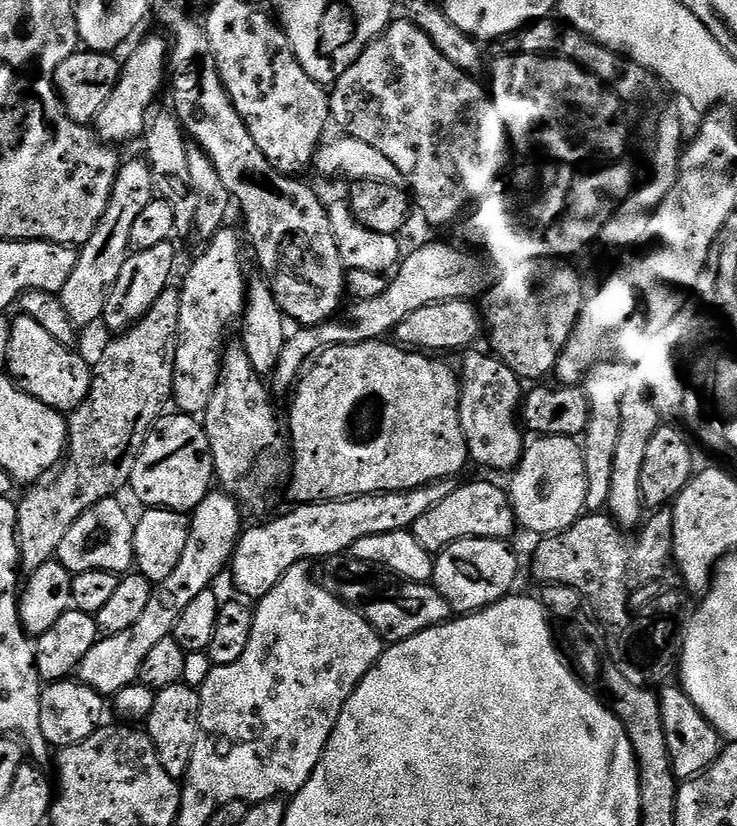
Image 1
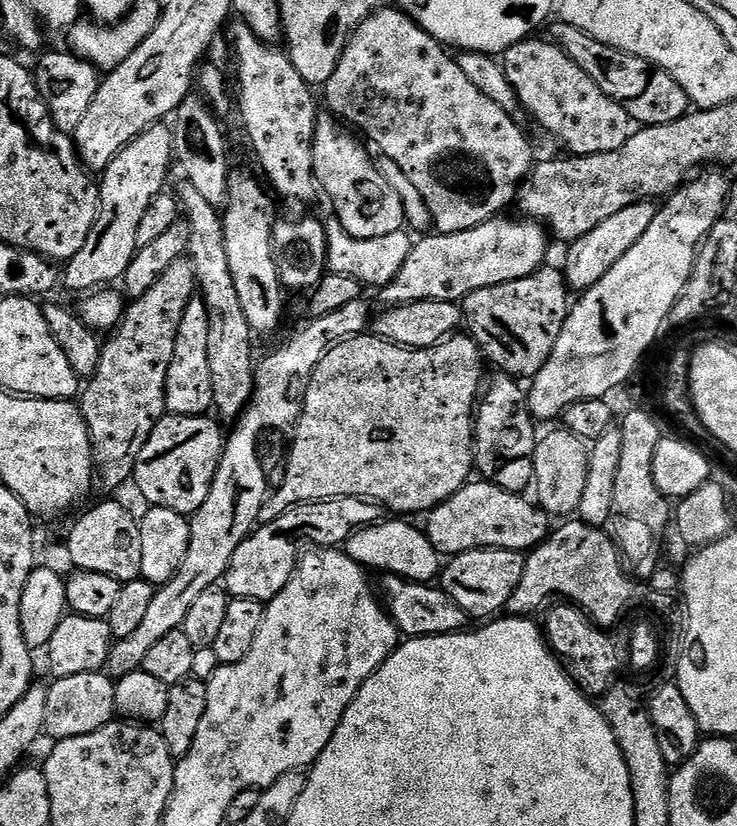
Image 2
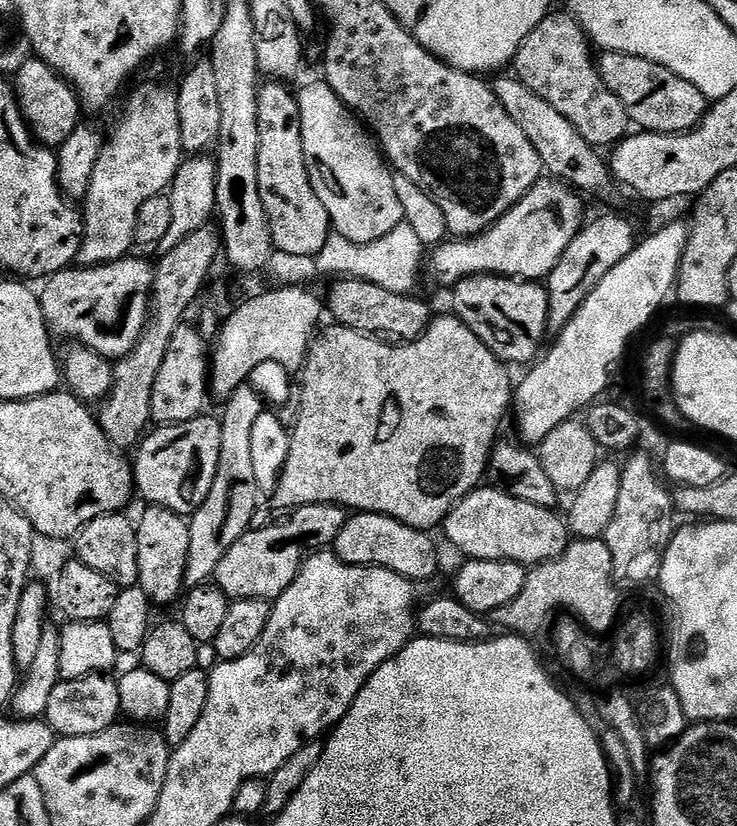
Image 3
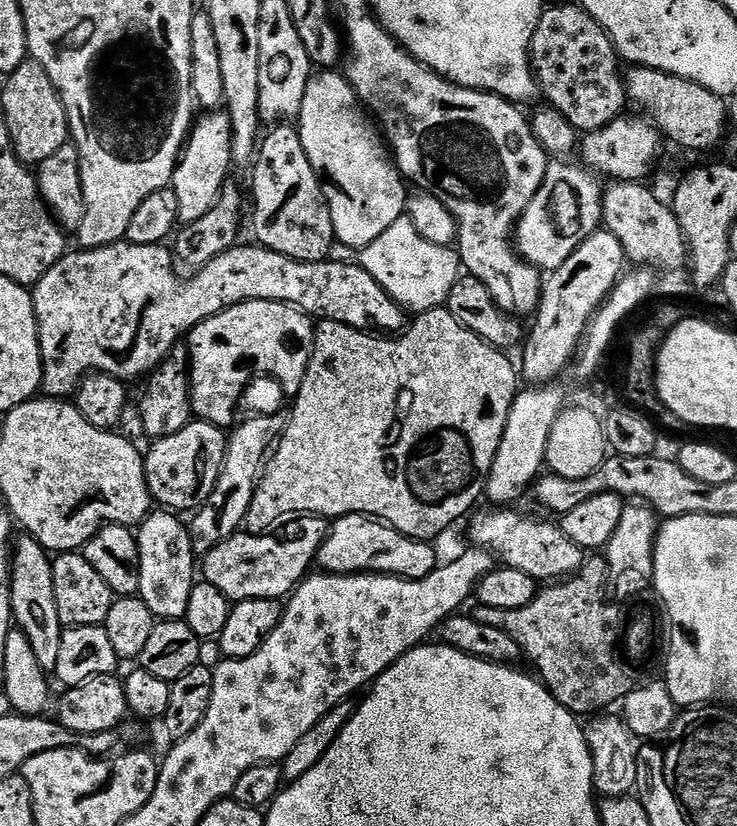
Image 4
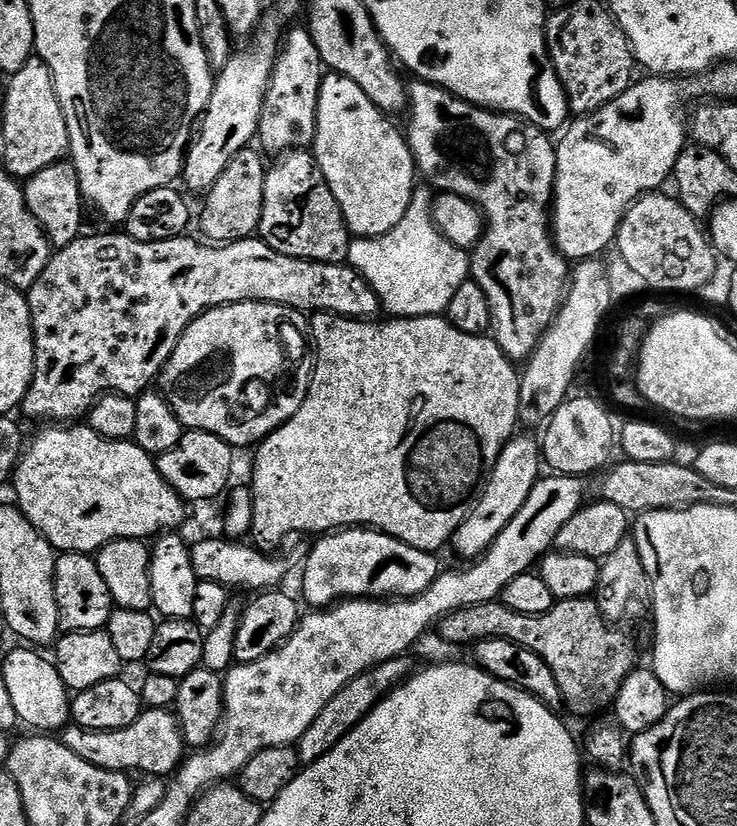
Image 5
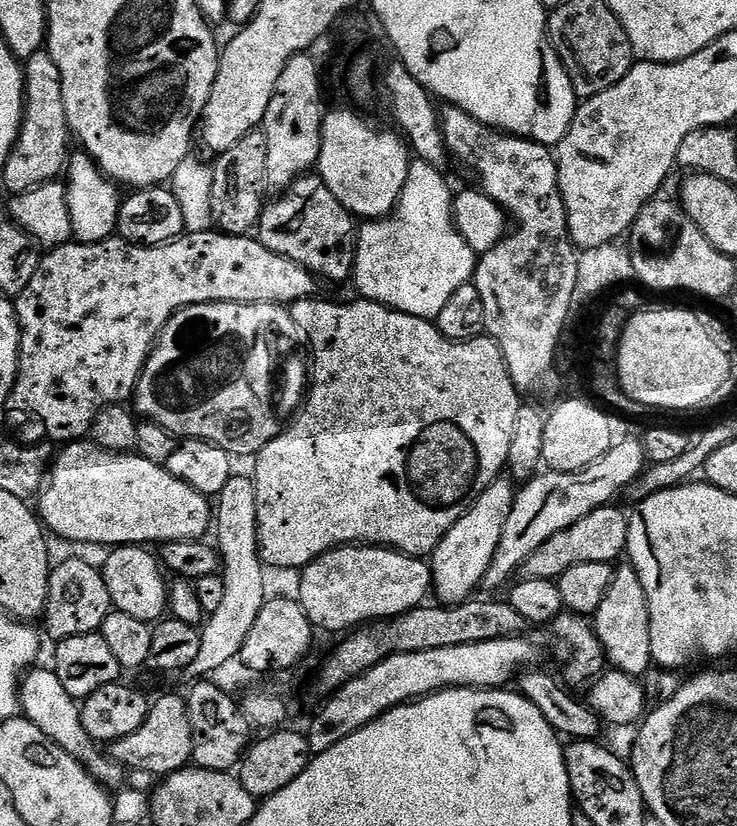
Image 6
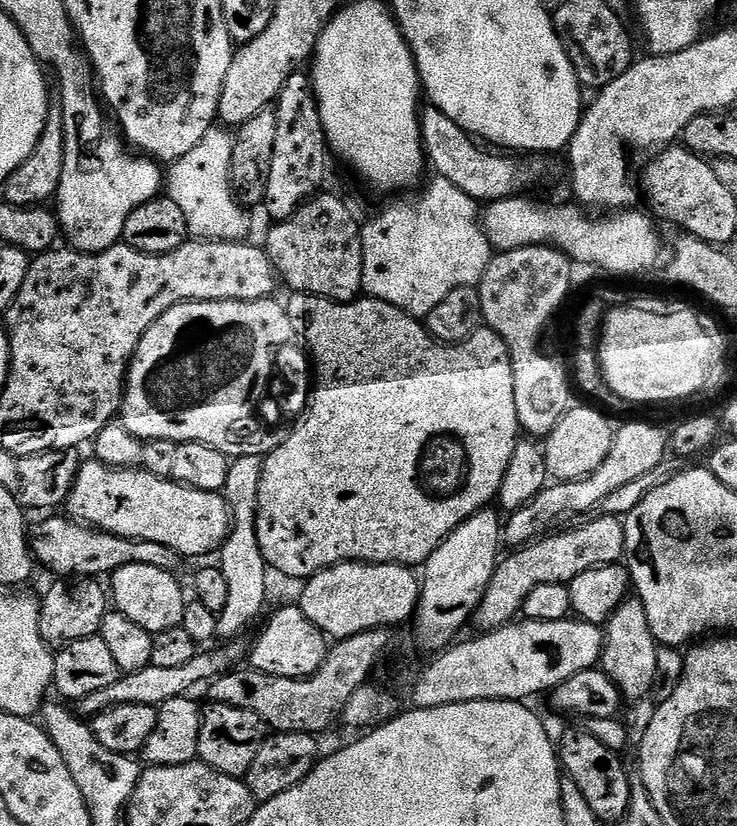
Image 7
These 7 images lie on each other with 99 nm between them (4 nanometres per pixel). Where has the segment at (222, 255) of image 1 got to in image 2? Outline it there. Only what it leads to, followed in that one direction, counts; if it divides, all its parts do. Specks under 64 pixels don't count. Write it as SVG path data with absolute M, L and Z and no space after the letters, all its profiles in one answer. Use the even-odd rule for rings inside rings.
M193 298L186 306L182 326L178 326L178 342L174 342L174 359L170 361L170 374L166 374L164 407L174 416L202 416L213 411L210 386L210 358L206 354L206 337L210 322L206 318L204 301Z

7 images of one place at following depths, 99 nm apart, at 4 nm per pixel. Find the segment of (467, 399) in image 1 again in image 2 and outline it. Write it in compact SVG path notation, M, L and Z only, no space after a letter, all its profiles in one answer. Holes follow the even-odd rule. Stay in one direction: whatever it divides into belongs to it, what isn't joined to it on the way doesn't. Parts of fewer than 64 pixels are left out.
M496 374L491 380L492 377L487 381L486 391L476 406L472 430L474 468L489 484L502 486L502 490L507 492L524 494L533 487L532 459L538 443L537 425L528 405L528 393L525 385L520 385L523 383L515 376Z

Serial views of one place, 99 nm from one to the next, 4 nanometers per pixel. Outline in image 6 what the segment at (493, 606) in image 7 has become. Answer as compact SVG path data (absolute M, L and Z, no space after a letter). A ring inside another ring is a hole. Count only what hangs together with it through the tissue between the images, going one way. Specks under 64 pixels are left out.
M605 506L586 514L586 518L578 518L574 526L542 542L542 546L538 546L538 550L525 562L522 572L529 580L542 578L559 581L560 576L566 574L566 570L570 570L570 566L582 566L582 562L612 564L619 561L625 555L627 546L628 516L620 513L616 506Z

